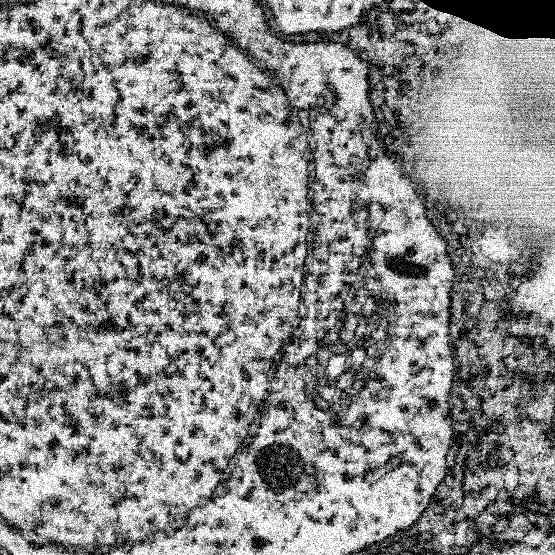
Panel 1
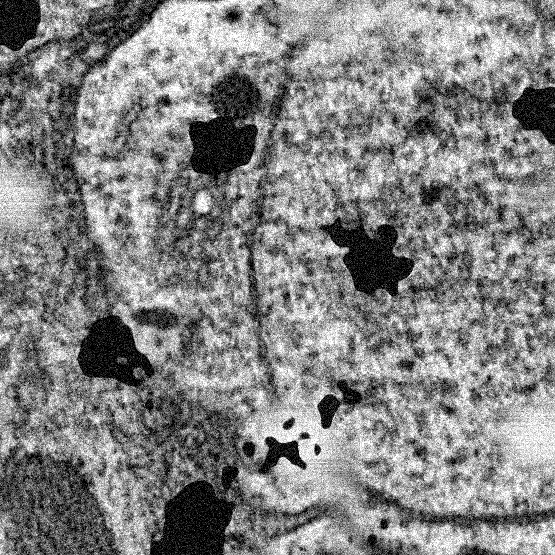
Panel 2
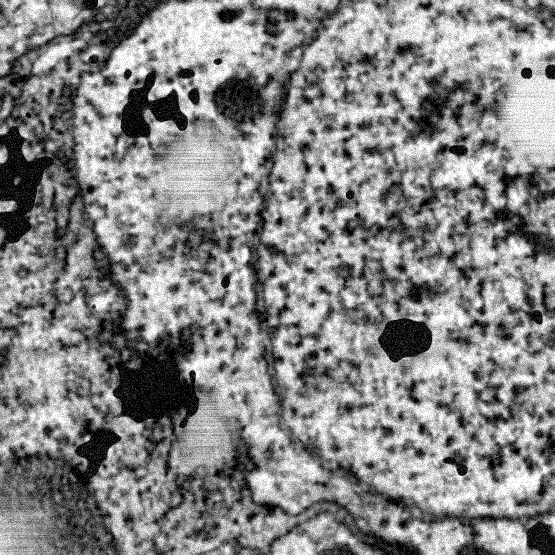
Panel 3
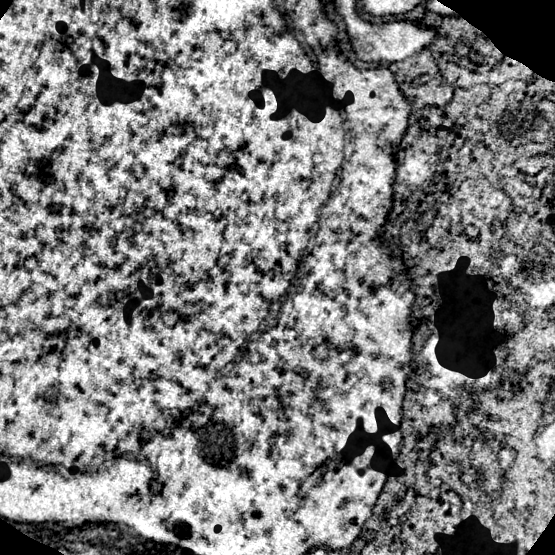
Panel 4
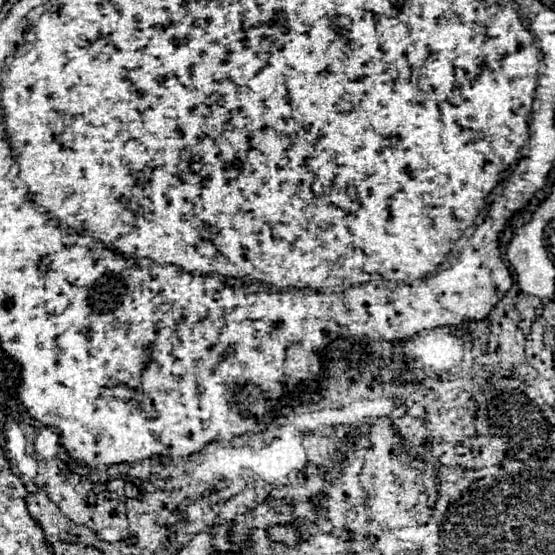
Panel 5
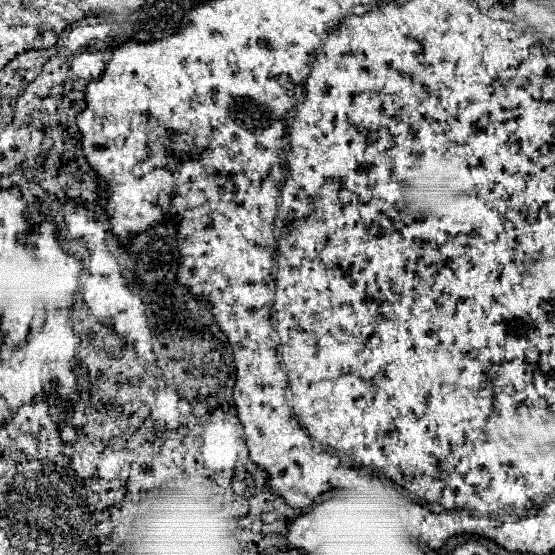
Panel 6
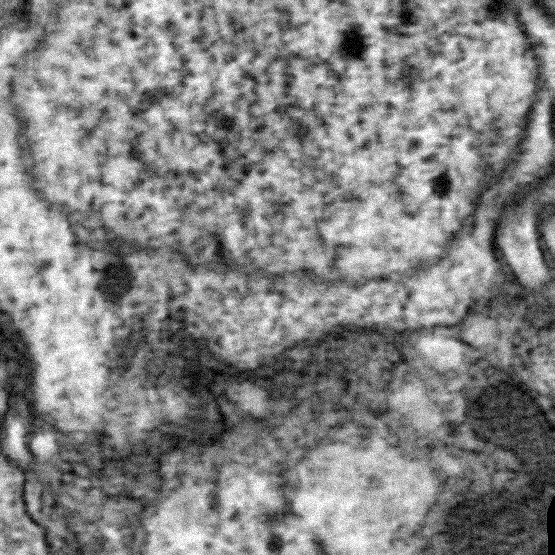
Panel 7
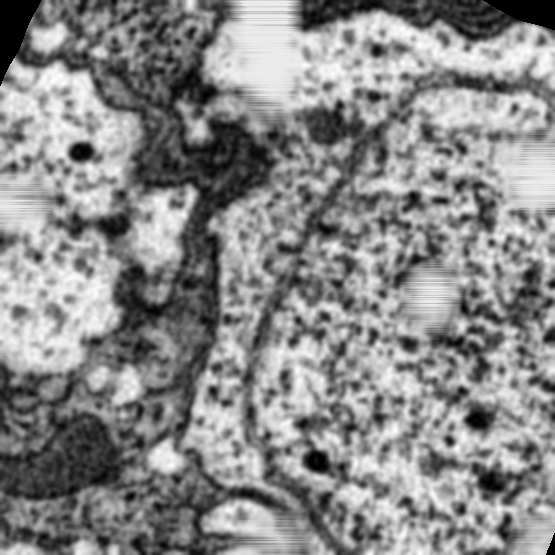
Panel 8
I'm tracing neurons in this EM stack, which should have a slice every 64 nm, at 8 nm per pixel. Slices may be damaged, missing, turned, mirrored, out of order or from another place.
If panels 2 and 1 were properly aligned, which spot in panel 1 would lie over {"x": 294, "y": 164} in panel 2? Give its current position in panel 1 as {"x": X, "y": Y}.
{"x": 235, "y": 384}

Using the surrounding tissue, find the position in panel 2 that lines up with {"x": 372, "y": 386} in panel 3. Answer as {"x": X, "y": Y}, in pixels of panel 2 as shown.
{"x": 372, "y": 386}

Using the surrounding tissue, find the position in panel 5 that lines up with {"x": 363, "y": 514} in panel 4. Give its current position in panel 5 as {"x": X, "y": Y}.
{"x": 104, "y": 460}

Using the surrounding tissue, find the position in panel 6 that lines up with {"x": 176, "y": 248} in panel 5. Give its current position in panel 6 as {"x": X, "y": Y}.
{"x": 297, "y": 174}

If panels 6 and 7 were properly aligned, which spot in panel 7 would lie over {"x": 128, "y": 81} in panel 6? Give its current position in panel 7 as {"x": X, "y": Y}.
{"x": 66, "y": 405}

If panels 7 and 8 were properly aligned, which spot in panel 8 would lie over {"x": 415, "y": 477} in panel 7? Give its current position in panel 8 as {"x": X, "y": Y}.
{"x": 46, "y": 350}

